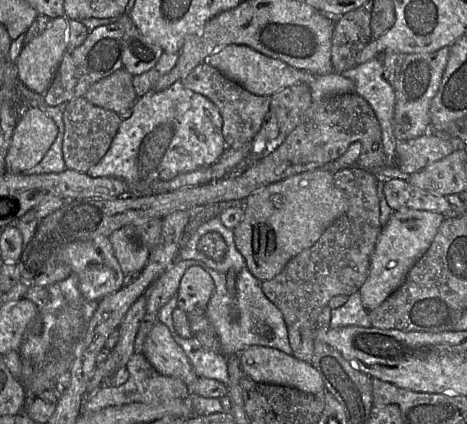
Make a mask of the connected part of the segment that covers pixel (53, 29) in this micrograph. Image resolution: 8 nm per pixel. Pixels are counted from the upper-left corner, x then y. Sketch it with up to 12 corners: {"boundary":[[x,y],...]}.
{"boundary":[[50,19],[16,60],[18,79],[50,87],[67,48],[69,20]]}

